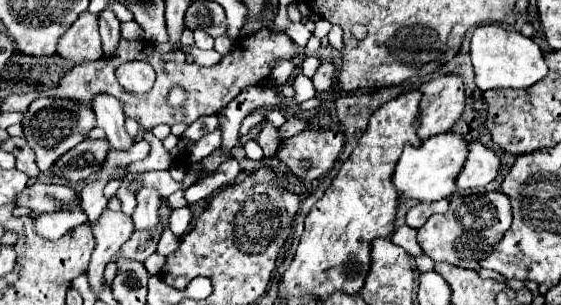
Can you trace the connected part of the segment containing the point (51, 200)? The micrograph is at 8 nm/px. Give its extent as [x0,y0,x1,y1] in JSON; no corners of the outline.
[16,183,80,215]

